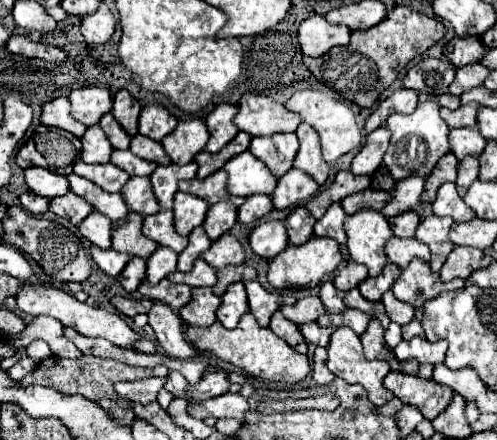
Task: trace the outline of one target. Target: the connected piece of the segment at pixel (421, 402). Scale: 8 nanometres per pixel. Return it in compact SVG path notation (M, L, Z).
M388 372L384 386L404 404L416 406L428 420L434 420L438 414L442 414L454 396L450 388L438 386L434 380L422 380L418 376L408 376L402 372Z

